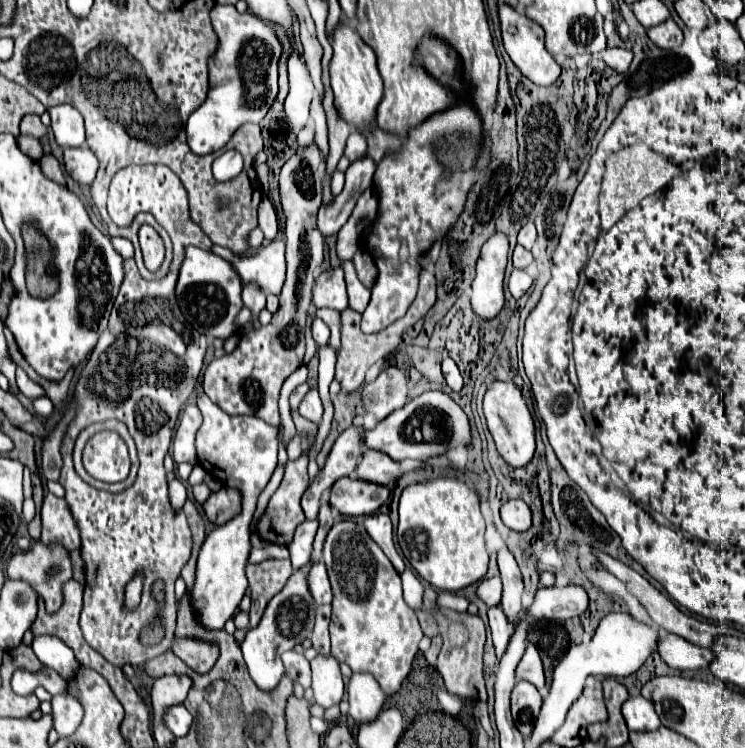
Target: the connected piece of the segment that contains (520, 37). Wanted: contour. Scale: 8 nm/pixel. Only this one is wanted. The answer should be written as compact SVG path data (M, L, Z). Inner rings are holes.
M500 2L498 4L498 16L500 16L500 30L502 30L502 40L508 56L512 62L518 66L518 70L530 78L538 86L550 86L554 80L560 76L560 66L554 62L552 54L544 48L544 30L524 14L518 14L512 6Z

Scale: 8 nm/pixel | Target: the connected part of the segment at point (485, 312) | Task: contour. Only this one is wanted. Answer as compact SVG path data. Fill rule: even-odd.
M496 232L482 246L472 284L472 308L482 318L494 318L504 306L504 268L508 256L508 238Z

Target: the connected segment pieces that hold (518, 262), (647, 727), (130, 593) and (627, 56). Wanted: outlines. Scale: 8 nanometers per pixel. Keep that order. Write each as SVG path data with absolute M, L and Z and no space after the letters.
M520 244L514 248L514 254L512 254L512 260L514 260L514 268L528 268L532 264L532 252L524 250Z
M642 696L628 698L626 704L622 706L622 714L624 714L628 728L636 730L636 732L650 732L650 730L658 730L662 726L660 718L654 710L654 704L650 704L650 700L646 700Z
M134 576L125 588L125 608L134 610L140 603L142 592L142 576Z
M606 48L604 50L604 62L616 70L616 72L626 72L632 62L632 50L628 48Z

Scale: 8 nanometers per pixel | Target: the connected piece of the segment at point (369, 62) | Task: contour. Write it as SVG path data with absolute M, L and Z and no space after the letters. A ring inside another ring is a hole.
M344 20L334 30L332 48L334 54L330 60L330 80L334 90L334 106L348 124L356 126L360 132L366 132L366 126L374 120L376 106L382 100L382 78L376 68L376 54Z

